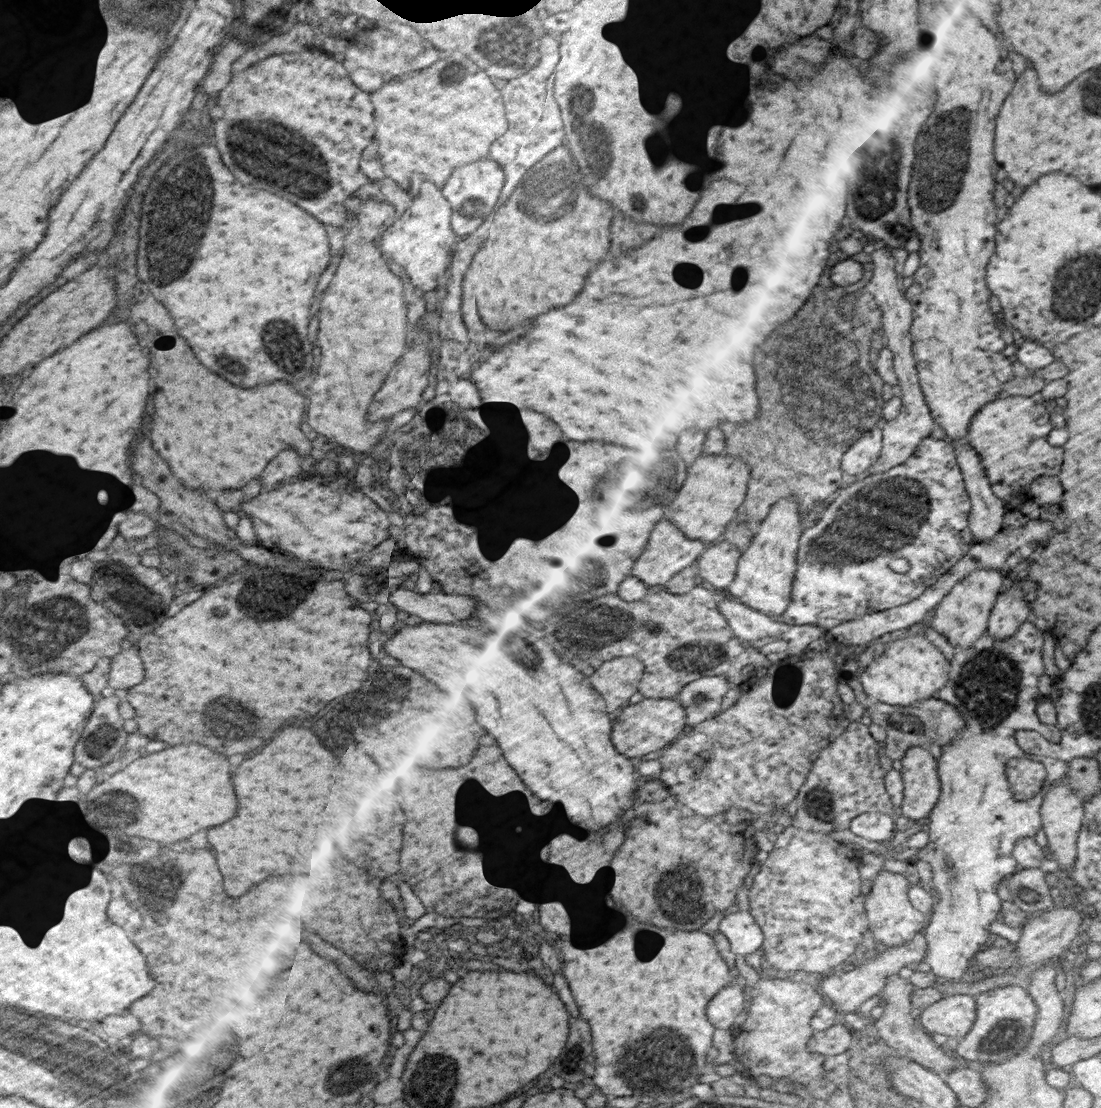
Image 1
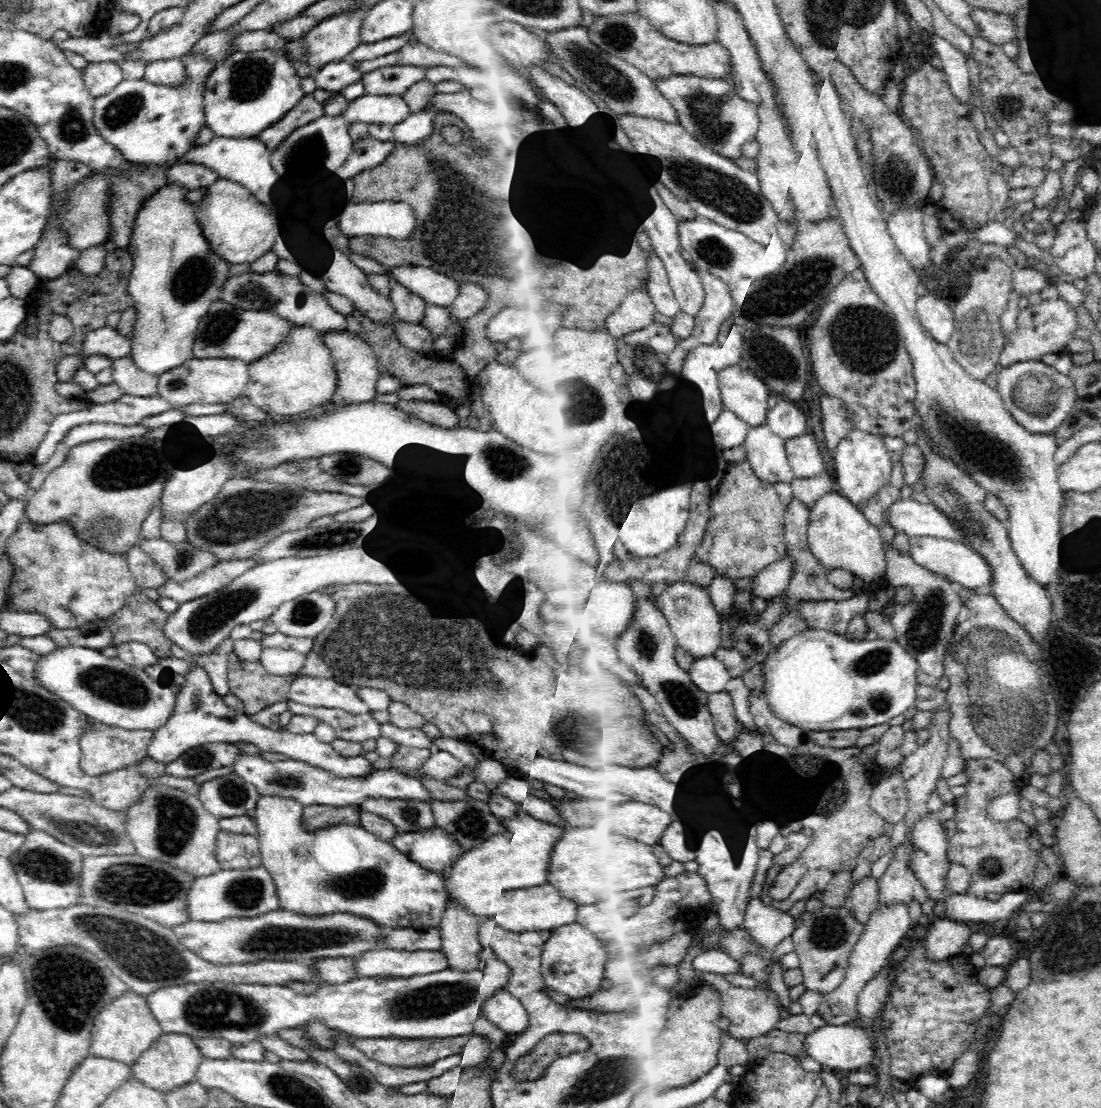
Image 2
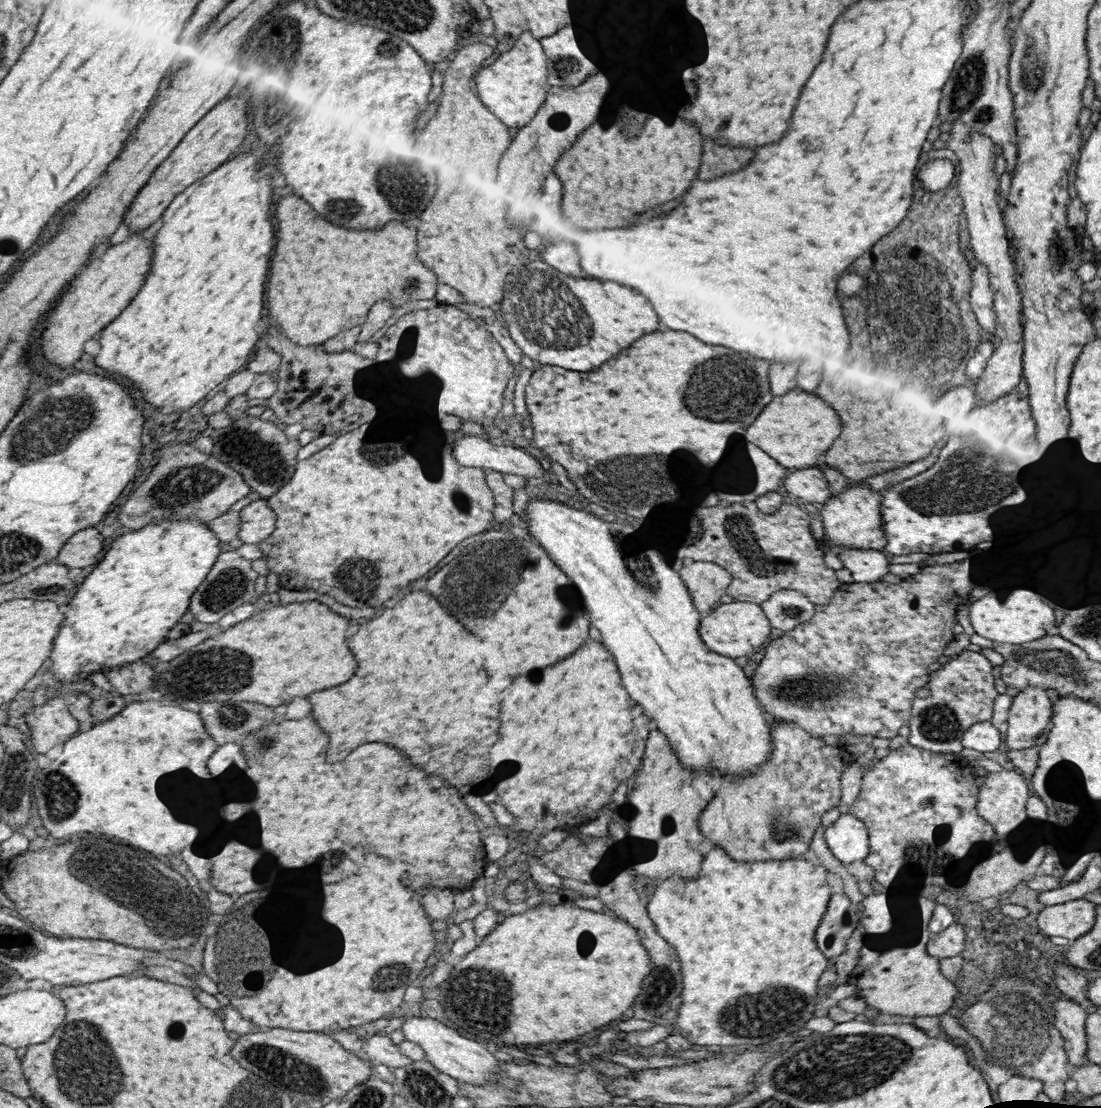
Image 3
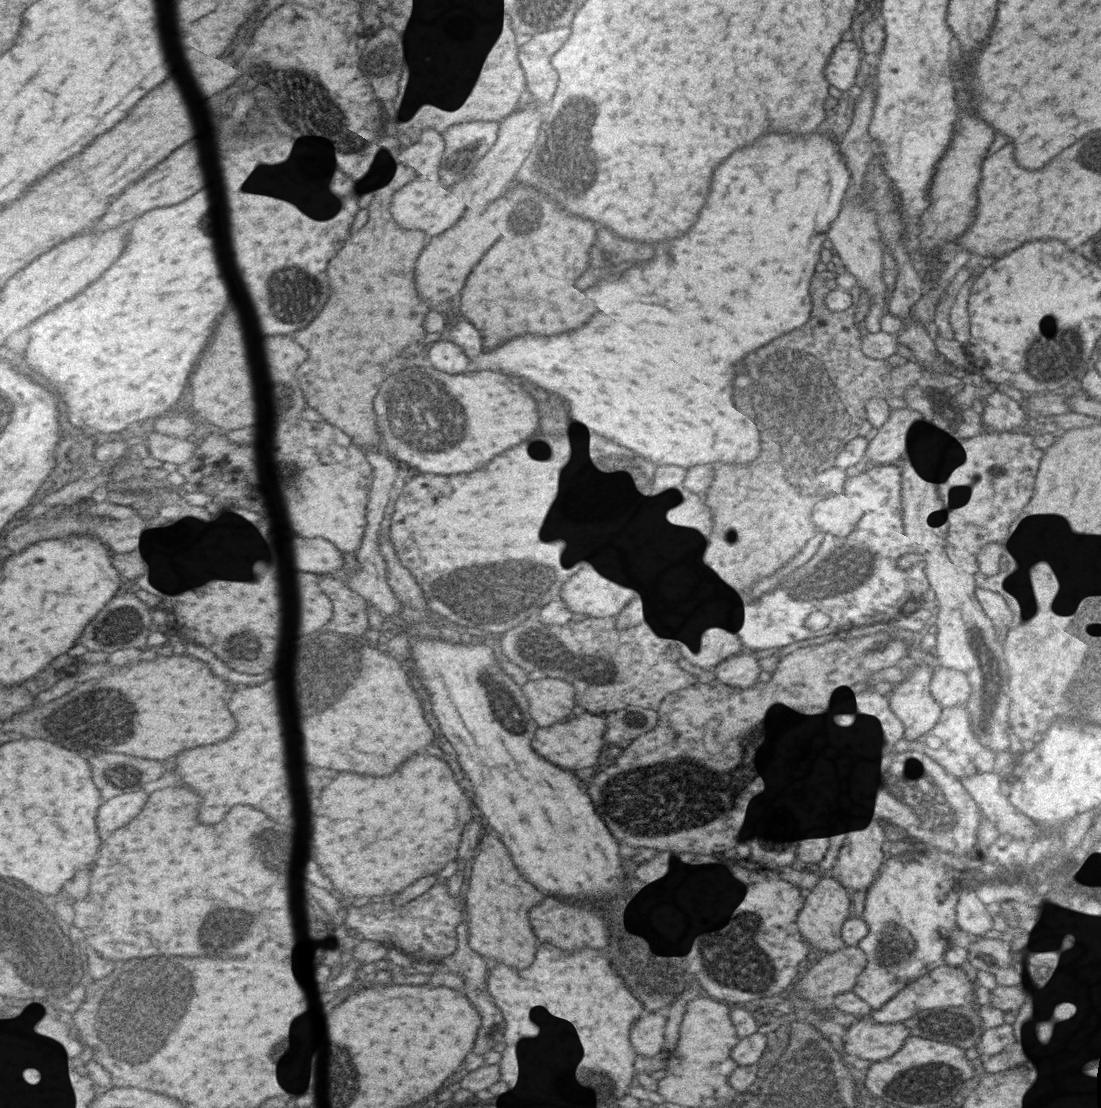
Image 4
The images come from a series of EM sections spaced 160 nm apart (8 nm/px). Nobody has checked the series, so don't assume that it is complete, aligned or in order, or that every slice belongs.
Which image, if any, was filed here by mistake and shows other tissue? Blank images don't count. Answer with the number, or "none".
2

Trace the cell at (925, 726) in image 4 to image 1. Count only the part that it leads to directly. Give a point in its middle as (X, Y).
(962, 615)

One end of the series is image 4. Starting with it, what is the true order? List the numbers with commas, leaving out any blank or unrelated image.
4, 3, 1

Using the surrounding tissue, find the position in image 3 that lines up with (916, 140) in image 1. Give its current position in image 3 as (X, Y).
(1007, 31)

